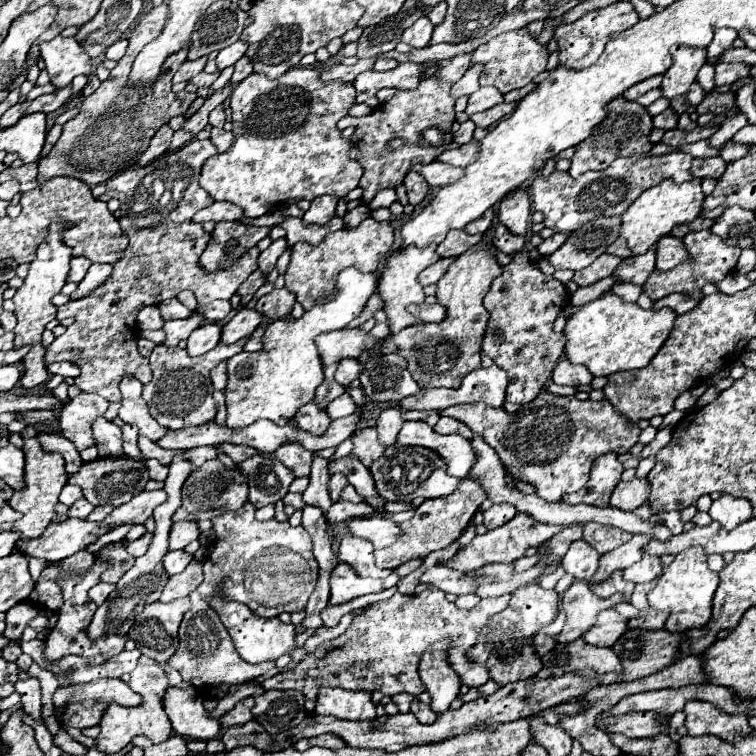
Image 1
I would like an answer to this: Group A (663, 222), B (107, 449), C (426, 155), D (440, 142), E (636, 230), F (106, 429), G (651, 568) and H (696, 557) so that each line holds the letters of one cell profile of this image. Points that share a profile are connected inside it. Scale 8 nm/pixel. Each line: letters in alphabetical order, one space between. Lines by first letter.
A E
B F
C D
G
H

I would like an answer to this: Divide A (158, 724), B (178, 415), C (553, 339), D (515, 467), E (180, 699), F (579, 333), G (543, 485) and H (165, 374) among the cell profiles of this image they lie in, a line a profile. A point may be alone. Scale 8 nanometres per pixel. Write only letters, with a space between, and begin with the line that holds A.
A
B H
C
D G
E
F

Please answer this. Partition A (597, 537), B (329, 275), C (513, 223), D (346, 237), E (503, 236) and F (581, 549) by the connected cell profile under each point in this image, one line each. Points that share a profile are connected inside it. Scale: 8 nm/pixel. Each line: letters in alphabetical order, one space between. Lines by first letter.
A
B D
C
E
F

